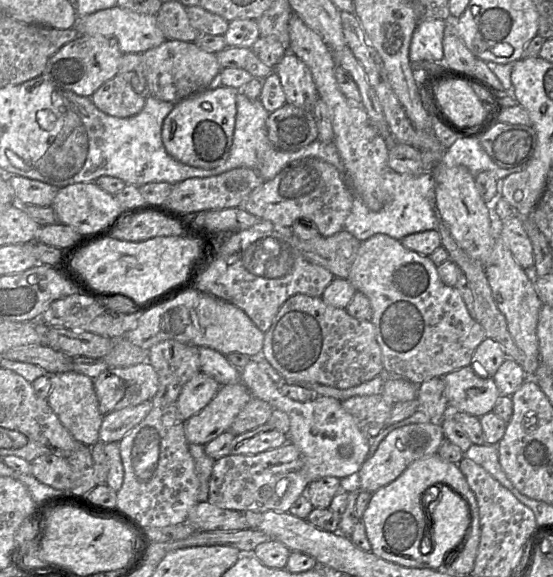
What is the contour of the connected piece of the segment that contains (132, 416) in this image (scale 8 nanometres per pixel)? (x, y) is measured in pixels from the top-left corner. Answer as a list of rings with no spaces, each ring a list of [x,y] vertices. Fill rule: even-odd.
[[[151,401],[106,414],[99,430],[99,440],[103,443],[119,442],[138,425],[151,411]]]

